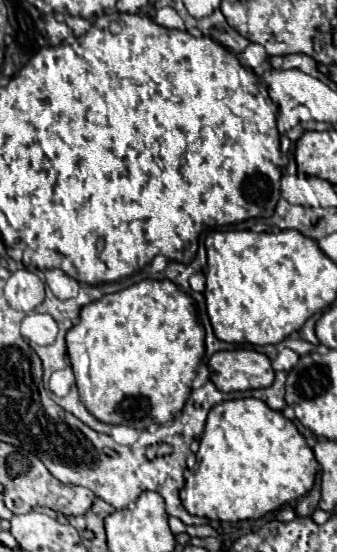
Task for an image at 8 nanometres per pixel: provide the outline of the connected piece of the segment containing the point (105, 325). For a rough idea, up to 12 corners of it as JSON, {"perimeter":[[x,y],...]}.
{"perimeter":[[142,280],[82,308],[80,400],[146,430],[205,354],[190,294]]}

